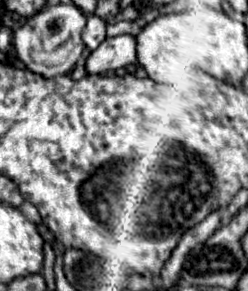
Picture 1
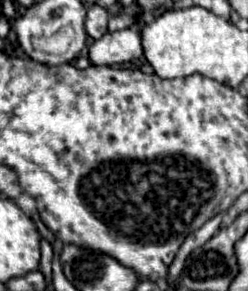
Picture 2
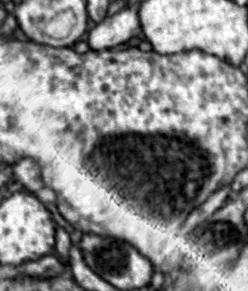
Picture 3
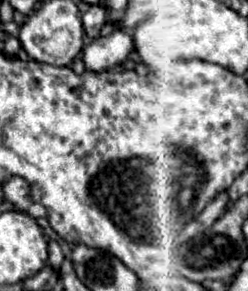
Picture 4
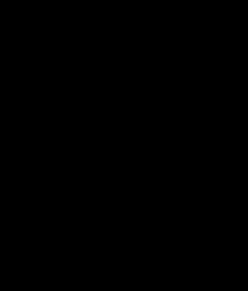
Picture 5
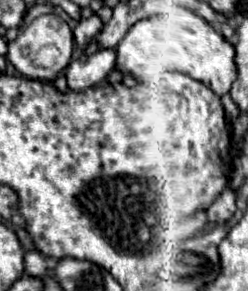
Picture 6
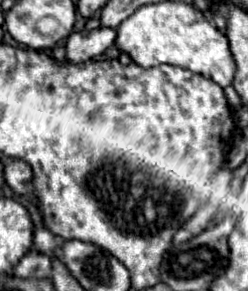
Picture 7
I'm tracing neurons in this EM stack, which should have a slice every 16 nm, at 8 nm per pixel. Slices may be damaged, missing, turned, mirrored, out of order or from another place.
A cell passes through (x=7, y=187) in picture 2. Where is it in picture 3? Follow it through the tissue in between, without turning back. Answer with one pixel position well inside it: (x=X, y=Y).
(x=25, y=173)

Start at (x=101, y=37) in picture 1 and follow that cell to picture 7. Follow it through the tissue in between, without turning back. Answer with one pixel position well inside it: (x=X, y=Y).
(x=92, y=2)

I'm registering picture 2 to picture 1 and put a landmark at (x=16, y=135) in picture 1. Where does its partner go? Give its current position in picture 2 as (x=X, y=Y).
(x=15, y=128)

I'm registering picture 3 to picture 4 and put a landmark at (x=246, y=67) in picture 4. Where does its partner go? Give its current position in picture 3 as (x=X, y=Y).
(x=243, y=59)

